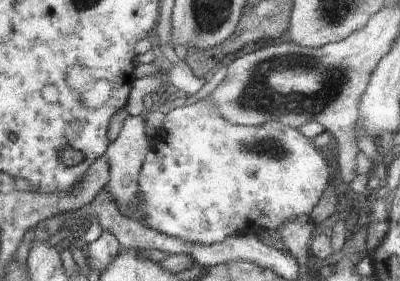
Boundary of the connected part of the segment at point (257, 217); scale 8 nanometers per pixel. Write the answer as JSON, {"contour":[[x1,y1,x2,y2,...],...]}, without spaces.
{"contour":[[209,96,204,99,200,98,198,102,190,106,184,105,181,108,171,108,170,112,165,115,162,128,158,129,156,134,150,138,152,148,139,175,140,193,145,199,143,205,145,220,142,224,147,224,147,227,152,228,154,231,179,239,182,243,212,245,222,243,231,235,246,237,247,235,254,236,268,231,271,233,272,230,277,231,280,226,286,224,291,218,312,216,313,212,320,206,331,180,331,166,323,157,322,152,314,145,313,140,306,138,299,129,276,120,262,125,229,124,228,121,219,116,213,104,207,104,207,98]]}

